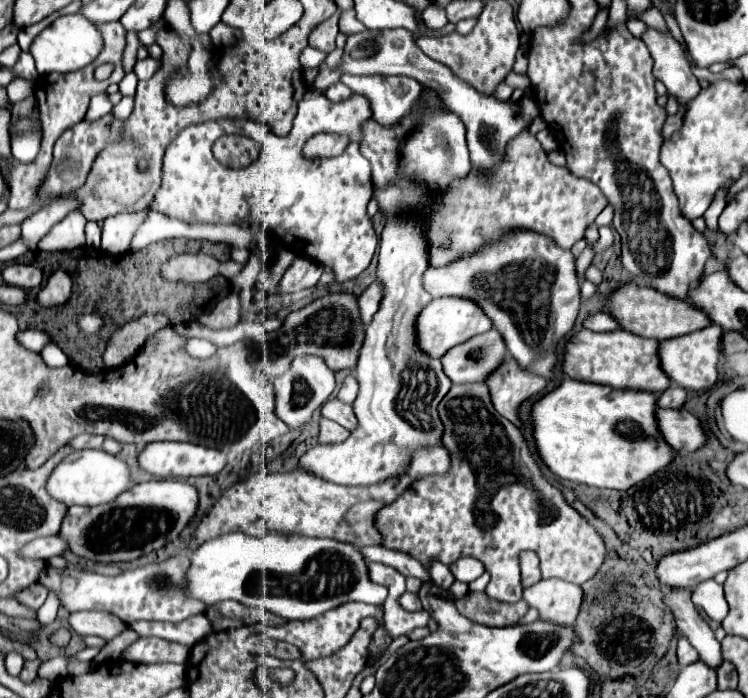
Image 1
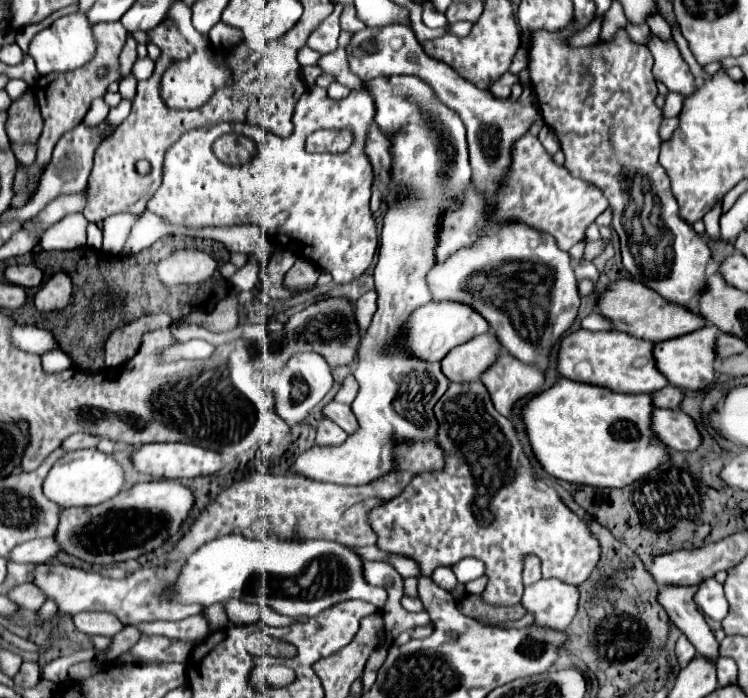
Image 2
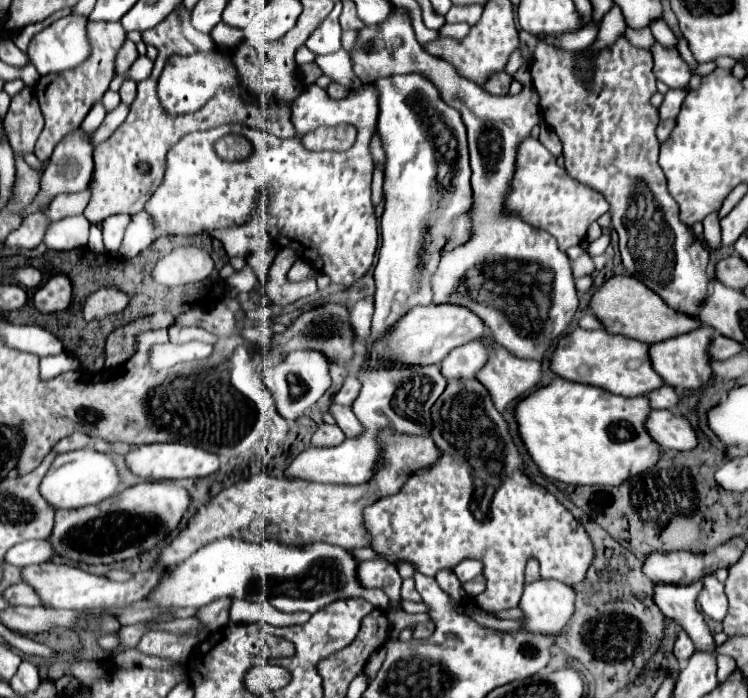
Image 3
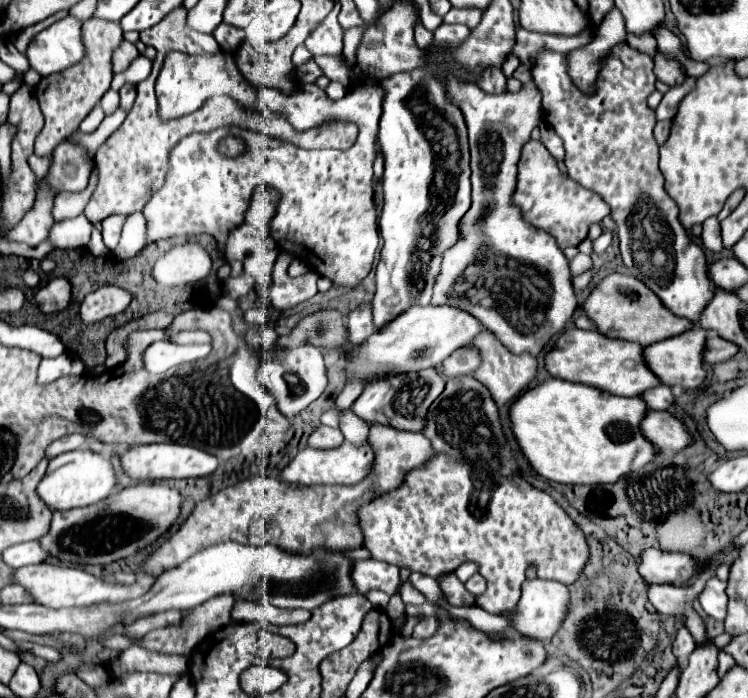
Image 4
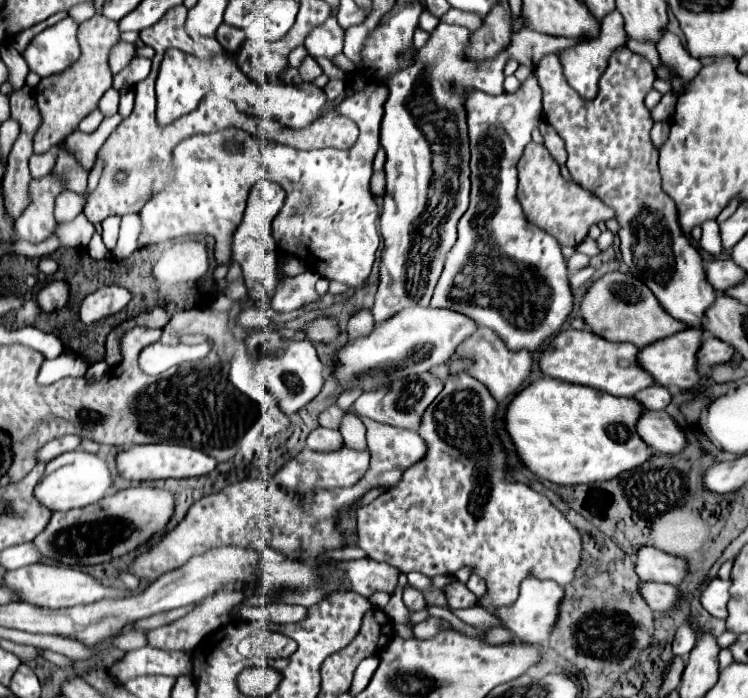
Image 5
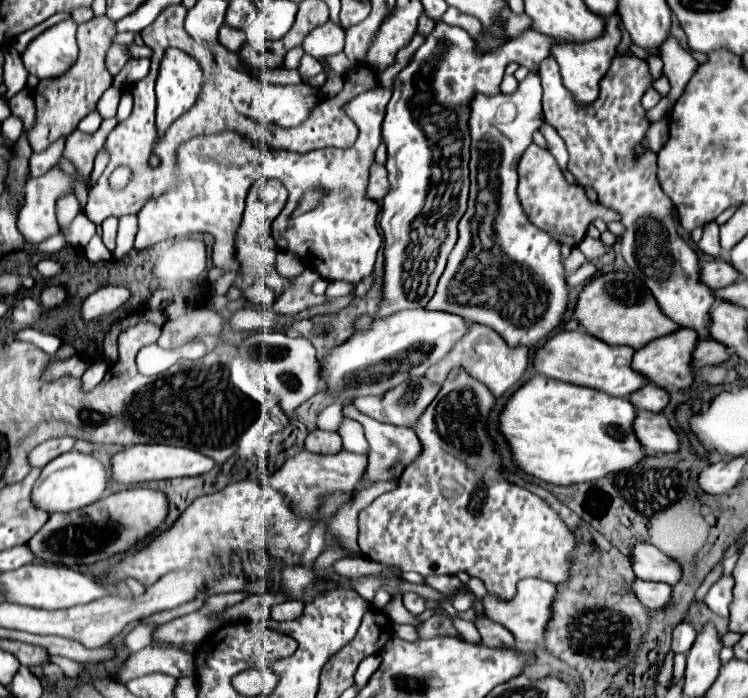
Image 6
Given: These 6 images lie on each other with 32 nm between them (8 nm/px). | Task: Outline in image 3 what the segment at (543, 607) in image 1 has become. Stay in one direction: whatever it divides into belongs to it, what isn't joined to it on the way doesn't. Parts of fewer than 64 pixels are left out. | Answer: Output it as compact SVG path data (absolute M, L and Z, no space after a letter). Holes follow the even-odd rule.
M536 580L532 584L526 584L520 600L520 608L524 610L524 628L534 632L552 632L552 634L562 632L574 614L574 602L576 602L574 588L558 580Z

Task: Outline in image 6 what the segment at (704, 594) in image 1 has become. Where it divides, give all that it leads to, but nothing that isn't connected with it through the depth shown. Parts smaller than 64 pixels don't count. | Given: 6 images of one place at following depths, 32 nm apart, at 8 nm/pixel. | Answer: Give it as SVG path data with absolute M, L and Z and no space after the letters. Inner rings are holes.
M726 576L726 578L720 578L716 584L710 586L708 594L704 596L704 604L721 617L728 618L729 605L732 600L732 576Z

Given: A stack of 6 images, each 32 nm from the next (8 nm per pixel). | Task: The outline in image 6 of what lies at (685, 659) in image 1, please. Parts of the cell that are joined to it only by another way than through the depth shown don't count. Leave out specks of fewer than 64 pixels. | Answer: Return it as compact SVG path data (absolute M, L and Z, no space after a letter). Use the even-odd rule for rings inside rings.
M684 620L682 624L678 624L676 628L674 628L674 640L672 640L672 652L674 654L688 654L688 650L692 648L692 644L694 644L694 640L696 640L696 628L688 622L688 620Z

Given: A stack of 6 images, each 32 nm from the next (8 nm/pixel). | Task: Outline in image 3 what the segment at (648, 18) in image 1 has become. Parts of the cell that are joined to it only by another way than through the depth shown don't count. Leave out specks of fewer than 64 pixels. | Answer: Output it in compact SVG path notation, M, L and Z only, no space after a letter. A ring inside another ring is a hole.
M662 18L654 20L654 22L650 24L650 30L652 30L654 38L656 38L660 44L664 44L664 46L676 46L676 38L674 38L672 30L668 28L668 24L666 24Z

